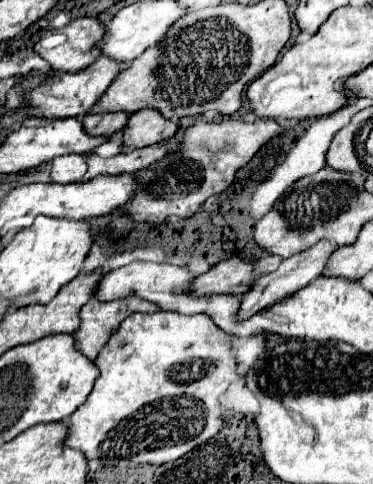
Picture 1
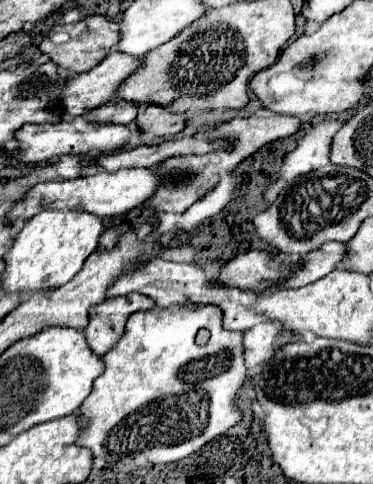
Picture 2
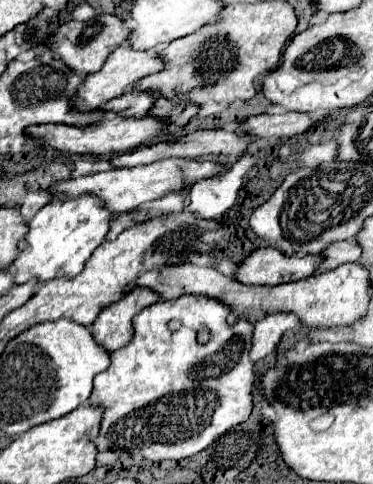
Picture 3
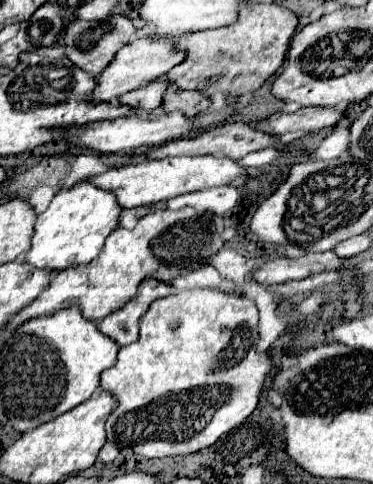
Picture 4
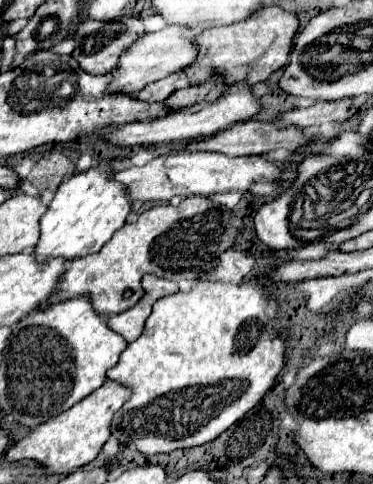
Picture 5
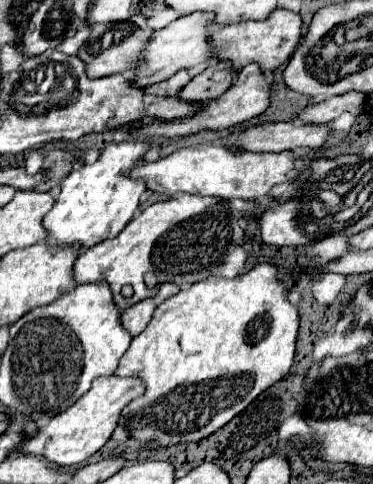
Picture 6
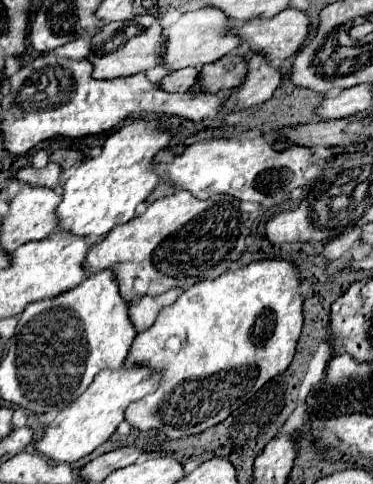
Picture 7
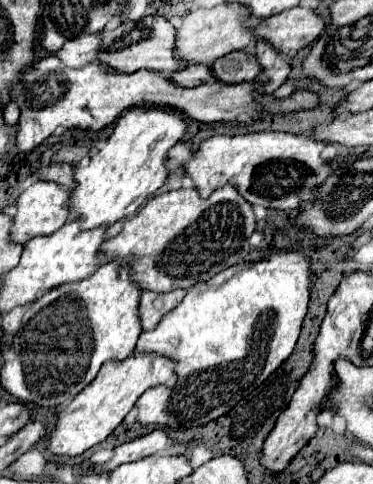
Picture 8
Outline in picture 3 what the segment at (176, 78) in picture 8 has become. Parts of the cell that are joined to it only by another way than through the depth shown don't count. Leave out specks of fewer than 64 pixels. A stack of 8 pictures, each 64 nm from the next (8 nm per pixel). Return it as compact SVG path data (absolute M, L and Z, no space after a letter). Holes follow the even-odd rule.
M130 90L120 98L114 98L108 104L104 104L102 110L116 112L120 116L146 116L154 102L156 102L156 92Z

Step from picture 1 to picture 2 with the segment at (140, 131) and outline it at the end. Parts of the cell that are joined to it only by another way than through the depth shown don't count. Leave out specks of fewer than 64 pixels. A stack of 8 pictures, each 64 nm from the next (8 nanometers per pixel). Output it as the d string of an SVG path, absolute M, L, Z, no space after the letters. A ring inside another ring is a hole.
M150 104L140 110L136 124L142 132L152 132L154 136L174 136L178 134L186 124L186 114L168 112L168 108L160 108L158 104Z

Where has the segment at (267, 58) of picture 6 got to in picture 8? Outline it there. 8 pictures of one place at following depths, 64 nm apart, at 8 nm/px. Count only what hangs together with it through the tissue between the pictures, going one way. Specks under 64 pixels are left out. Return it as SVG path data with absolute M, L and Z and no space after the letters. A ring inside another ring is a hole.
M296 6L266 18L266 26L254 28L254 36L268 40L284 54L296 54L314 44L324 28L326 22L316 10Z

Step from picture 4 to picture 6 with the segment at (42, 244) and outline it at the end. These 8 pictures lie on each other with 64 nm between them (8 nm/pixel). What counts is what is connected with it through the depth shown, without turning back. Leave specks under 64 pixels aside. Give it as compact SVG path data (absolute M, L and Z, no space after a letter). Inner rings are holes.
M148 140L108 142L94 164L82 164L80 168L74 168L62 182L62 192L56 198L54 208L44 218L48 242L52 246L70 246L78 242L84 248L92 248L102 240L116 236L132 220L134 210L140 204L140 196L148 188L144 186L144 180L130 176L148 150Z

